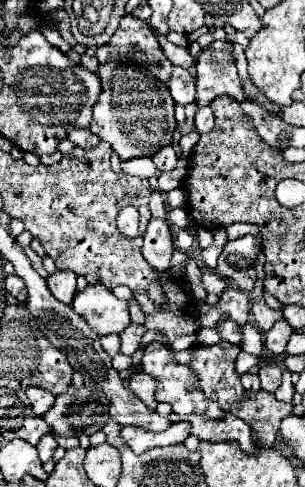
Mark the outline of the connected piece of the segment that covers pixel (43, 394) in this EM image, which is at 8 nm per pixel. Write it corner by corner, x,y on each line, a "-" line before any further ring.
29,387
27,389
27,397
29,397
31,409
33,409
33,413
37,417
43,417
55,405
55,395
51,395
49,391
39,389
39,387

